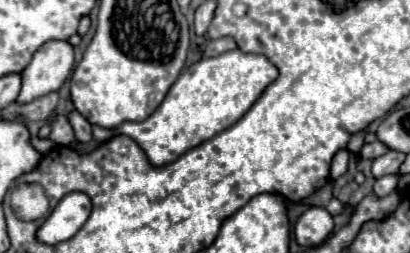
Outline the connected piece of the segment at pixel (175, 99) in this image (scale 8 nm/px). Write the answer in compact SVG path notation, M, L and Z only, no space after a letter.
M240 49L222 53L218 57L200 59L178 77L164 101L148 119L140 123L126 121L115 129L93 125L93 139L104 142L116 135L128 135L142 147L142 151L154 167L166 165L172 159L186 153L188 149L200 145L202 141L208 141L222 129L234 125L246 113L246 109L254 105L262 89L266 89L266 85L270 85L270 81L274 81L276 75L278 69L274 69L274 65L266 61L266 57L244 53Z

